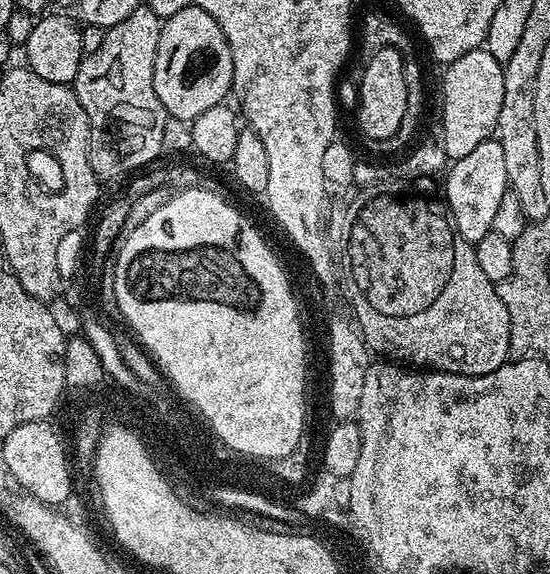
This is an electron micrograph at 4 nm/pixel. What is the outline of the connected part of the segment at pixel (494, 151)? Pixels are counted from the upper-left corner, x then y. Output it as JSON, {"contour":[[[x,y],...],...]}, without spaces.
{"contour":[[[497,138],[481,142],[481,146],[465,154],[465,158],[454,161],[446,176],[445,199],[451,211],[451,217],[455,220],[461,238],[476,245],[485,238],[485,234],[492,232],[491,227],[493,217],[497,214],[497,206],[509,190],[505,170],[505,150],[501,142]]]}

